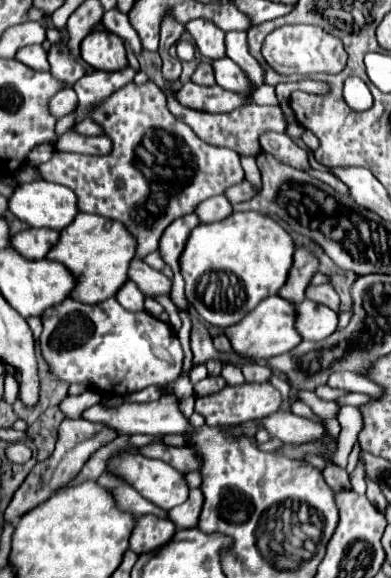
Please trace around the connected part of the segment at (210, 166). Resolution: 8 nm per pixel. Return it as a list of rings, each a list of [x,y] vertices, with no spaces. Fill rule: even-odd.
[[[146,82],[142,86],[128,84],[112,92],[108,98],[104,98],[90,110],[88,118],[96,122],[112,140],[112,150],[104,156],[54,152],[52,158],[40,164],[36,170],[42,180],[68,186],[78,196],[80,212],[90,212],[122,222],[136,240],[138,258],[146,258],[150,252],[158,248],[158,240],[172,220],[194,212],[194,208],[202,200],[222,194],[226,188],[240,184],[244,180],[240,156],[230,148],[218,148],[202,142],[182,120],[176,120],[166,106],[164,92],[154,82]]]

